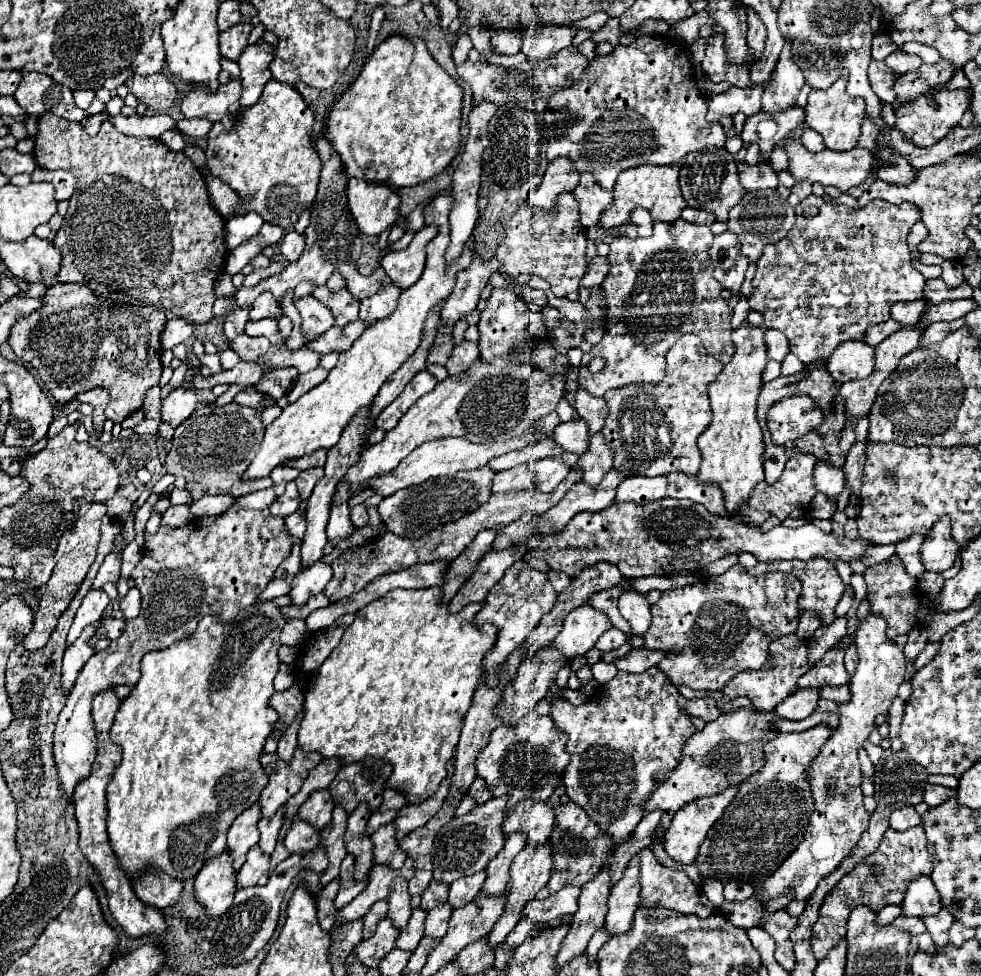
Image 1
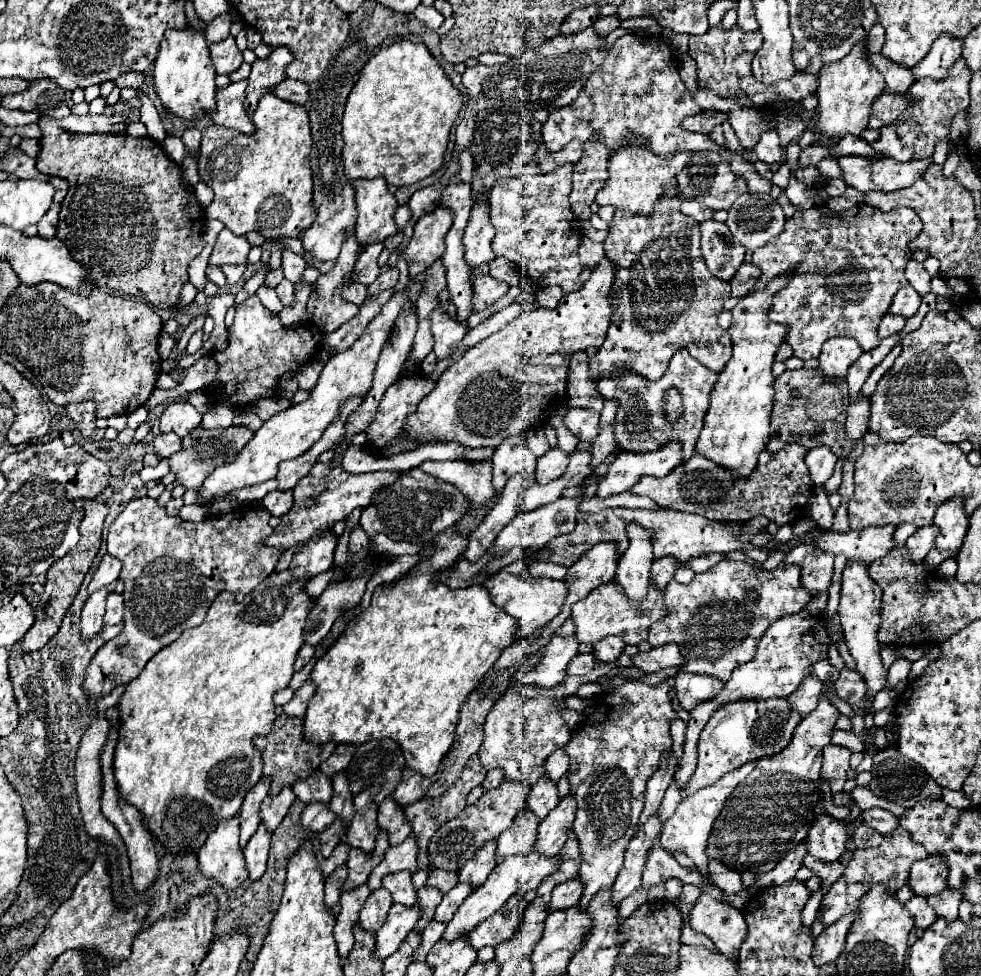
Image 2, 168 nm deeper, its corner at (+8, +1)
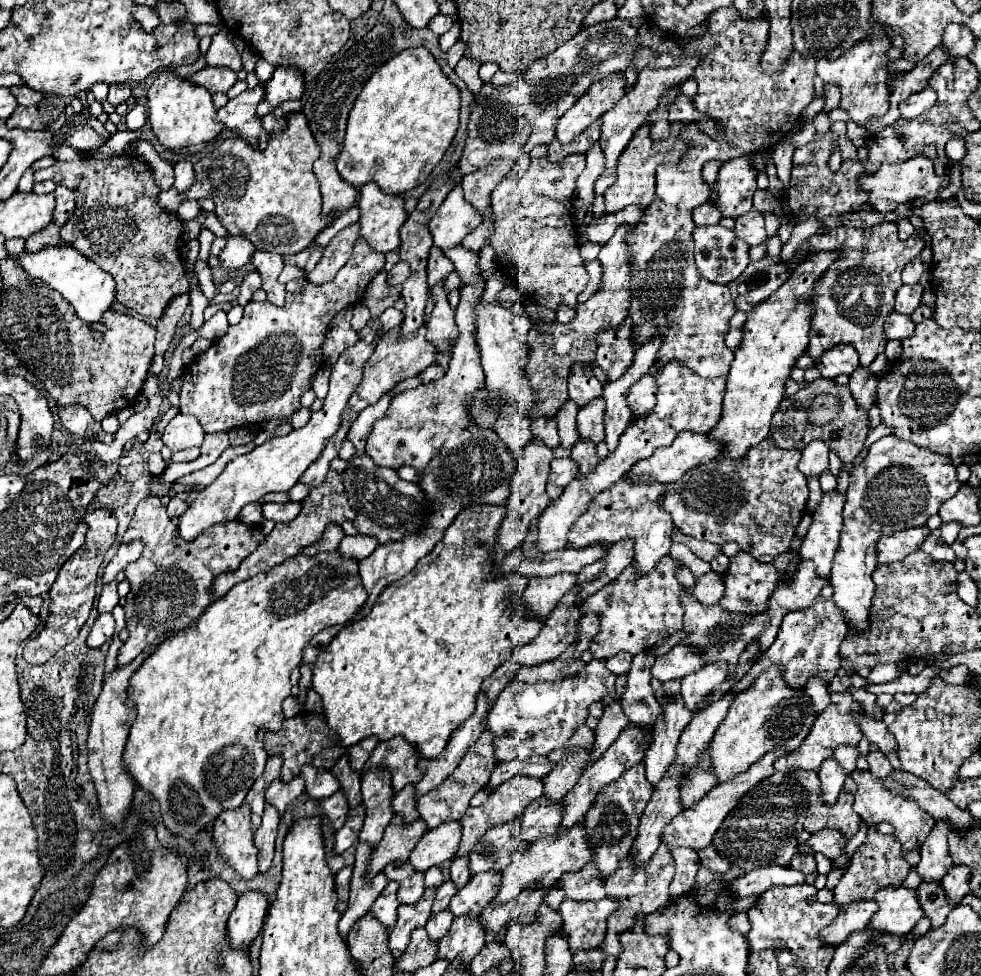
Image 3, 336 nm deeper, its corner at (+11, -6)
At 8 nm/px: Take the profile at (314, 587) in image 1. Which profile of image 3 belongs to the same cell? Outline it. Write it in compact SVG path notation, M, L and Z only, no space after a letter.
M332 523L332 525L324 531L322 539L320 539L316 545L306 547L302 553L304 553L304 555L316 555L316 553L320 553L320 551L336 551L342 539L344 539L342 527L336 525L336 523Z

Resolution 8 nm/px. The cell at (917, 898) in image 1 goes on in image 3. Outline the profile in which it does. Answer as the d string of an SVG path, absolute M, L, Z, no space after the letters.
M938 819L928 839L920 847L922 861L916 867L924 881L942 881L946 871L954 865L948 853L948 835L954 831L948 819Z

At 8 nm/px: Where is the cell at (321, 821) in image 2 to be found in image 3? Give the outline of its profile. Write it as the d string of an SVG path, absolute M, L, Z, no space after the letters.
M340 789L340 791L336 791L332 797L326 797L326 799L322 801L322 809L324 809L324 813L328 815L332 827L334 827L334 829L340 829L340 827L346 823L346 817L348 817L348 811L350 811L348 799L346 799L344 791Z

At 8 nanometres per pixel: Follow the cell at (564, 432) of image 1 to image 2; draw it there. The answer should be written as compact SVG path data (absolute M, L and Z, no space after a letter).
M571 408L565 416L565 428L577 436L581 442L591 442L595 438L595 432L599 430L599 414L597 412L587 412L579 408Z

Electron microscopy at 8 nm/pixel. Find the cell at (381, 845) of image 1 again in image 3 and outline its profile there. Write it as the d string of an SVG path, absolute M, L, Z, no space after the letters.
M410 783L400 793L396 793L396 797L392 801L392 807L394 807L396 813L402 813L404 815L404 821L406 823L416 821L420 817L418 815L418 809L416 809L416 787Z

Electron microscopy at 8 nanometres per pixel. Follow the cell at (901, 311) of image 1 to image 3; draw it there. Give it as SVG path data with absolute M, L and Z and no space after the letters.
M922 283L902 285L900 291L896 291L896 311L904 313L904 315L912 315L912 311L920 305L922 293L924 293Z

